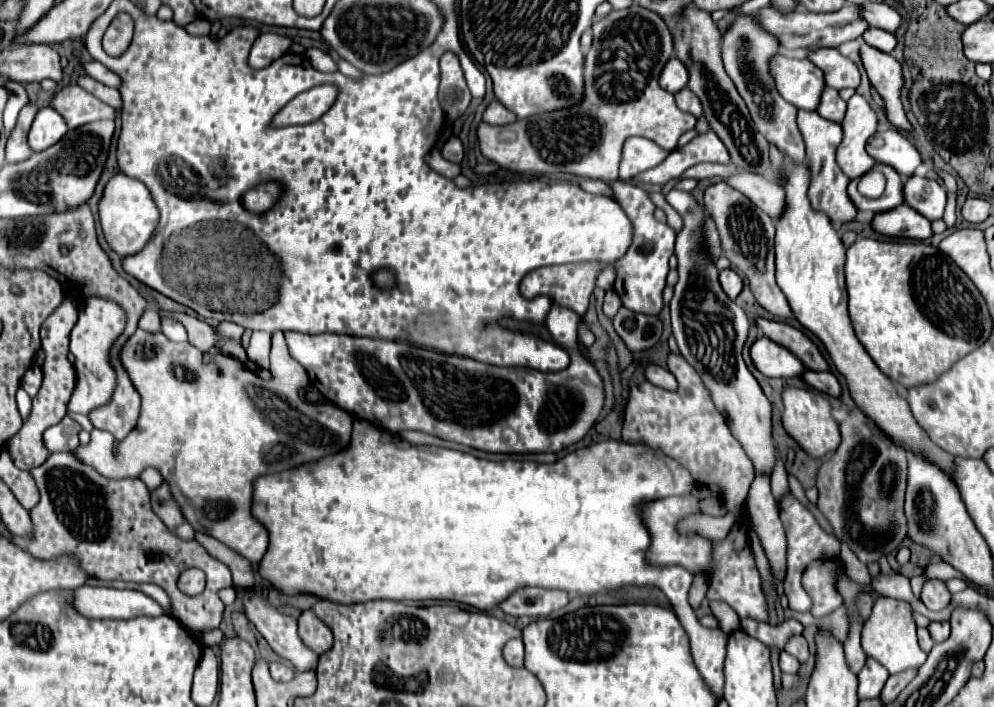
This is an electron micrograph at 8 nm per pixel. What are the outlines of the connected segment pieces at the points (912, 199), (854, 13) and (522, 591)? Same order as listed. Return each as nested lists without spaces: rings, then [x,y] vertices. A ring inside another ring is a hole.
[[[910,176],[904,182],[904,202],[908,202],[910,208],[926,216],[928,220],[938,220],[944,214],[946,206],[946,190],[936,182],[920,176]],[[924,186],[930,186],[926,192]]]
[[[766,6],[766,8],[760,8],[754,18],[766,32],[776,36],[776,40],[780,42],[780,46],[784,50],[810,48],[810,46],[832,46],[832,48],[836,48],[842,42],[856,40],[868,28],[868,24],[864,24],[864,20],[860,20],[858,10],[860,10],[860,6],[844,6],[842,10],[828,12],[828,14],[814,14],[814,12],[806,12],[806,10],[796,10],[792,14],[780,14],[772,6]]]
[[[518,588],[506,600],[500,602],[500,608],[510,616],[530,616],[530,618],[546,618],[552,612],[564,608],[568,604],[568,592],[564,590],[548,590],[548,588]]]

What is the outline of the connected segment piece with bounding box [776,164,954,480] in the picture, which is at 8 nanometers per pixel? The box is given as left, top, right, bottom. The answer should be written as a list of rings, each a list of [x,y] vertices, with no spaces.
[[[806,164],[794,166],[786,174],[786,212],[780,220],[776,220],[776,280],[788,304],[798,318],[798,322],[810,330],[828,350],[836,370],[844,376],[848,384],[848,392],[856,406],[870,416],[878,424],[882,432],[892,438],[892,442],[902,448],[924,456],[930,464],[948,472],[954,480],[954,456],[938,448],[926,434],[924,428],[916,422],[910,412],[906,396],[898,390],[898,386],[876,366],[866,348],[860,344],[852,320],[848,316],[848,294],[844,284],[844,244],[836,234],[832,222],[826,214],[812,210],[808,202],[808,184],[810,172]]]

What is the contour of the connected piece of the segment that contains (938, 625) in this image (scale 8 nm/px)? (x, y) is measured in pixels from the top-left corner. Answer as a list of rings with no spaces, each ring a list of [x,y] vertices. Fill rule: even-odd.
[[[932,622],[928,626],[928,632],[934,642],[944,642],[950,636],[950,622]]]

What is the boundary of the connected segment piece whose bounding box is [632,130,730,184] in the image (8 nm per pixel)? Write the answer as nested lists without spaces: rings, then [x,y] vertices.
[[[712,130],[696,136],[686,146],[672,150],[660,166],[650,168],[650,170],[634,176],[632,182],[634,184],[642,184],[642,182],[666,184],[670,180],[680,178],[684,174],[684,170],[688,170],[690,166],[700,164],[700,162],[714,162],[714,164],[728,164],[730,162],[728,150],[724,148],[720,138]]]

